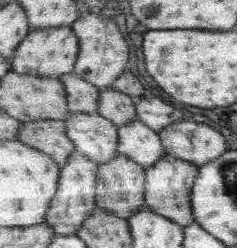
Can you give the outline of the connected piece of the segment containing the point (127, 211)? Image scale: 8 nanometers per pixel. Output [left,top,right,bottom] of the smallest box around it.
[98,154,147,218]

